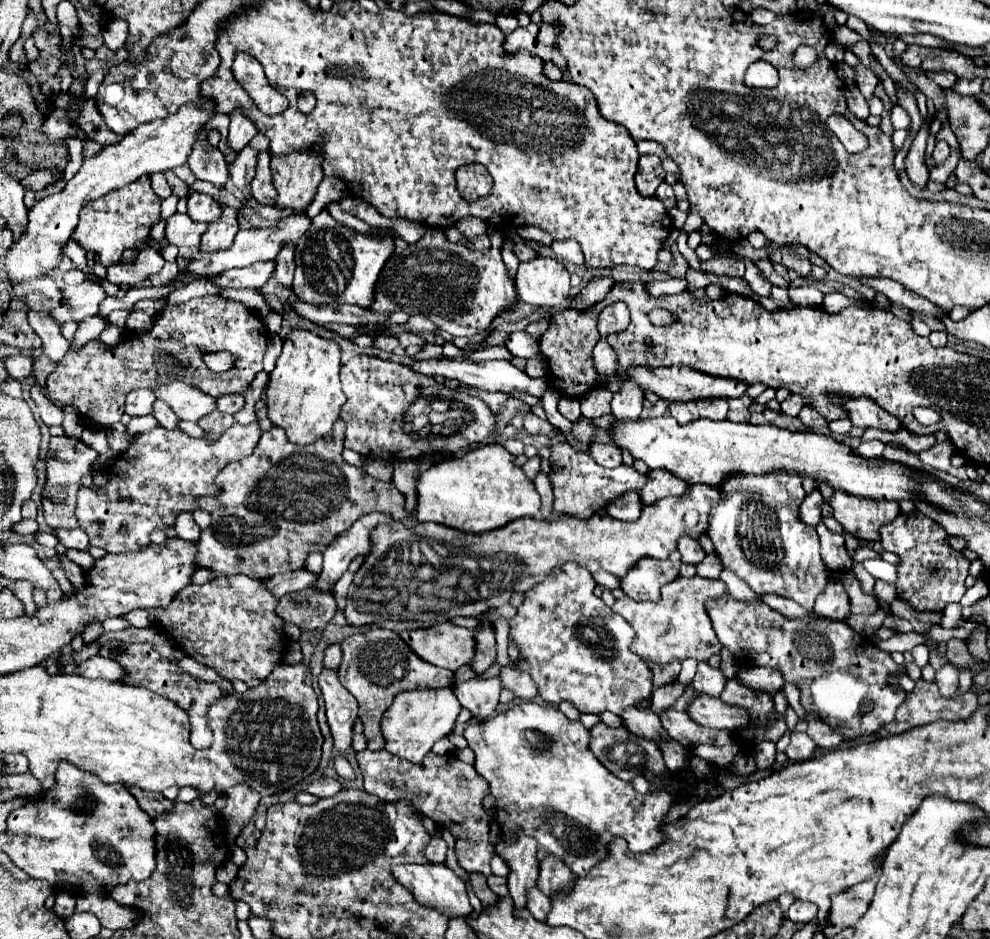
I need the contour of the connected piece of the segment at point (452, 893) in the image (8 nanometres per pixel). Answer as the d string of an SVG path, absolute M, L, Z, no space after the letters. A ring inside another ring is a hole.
M402 864L402 866L392 866L392 876L404 886L408 888L416 902L428 908L436 908L440 912L444 912L450 918L458 918L458 916L470 916L472 914L472 906L468 900L468 890L462 878L458 878L448 866L444 864Z

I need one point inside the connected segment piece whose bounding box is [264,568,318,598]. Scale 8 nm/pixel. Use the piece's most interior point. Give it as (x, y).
(281, 584)

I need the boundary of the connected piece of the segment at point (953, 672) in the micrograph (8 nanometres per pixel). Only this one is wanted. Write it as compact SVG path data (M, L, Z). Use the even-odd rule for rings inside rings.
M944 664L938 672L936 672L936 680L934 680L940 688L940 694L950 698L956 690L958 690L958 670L952 664Z

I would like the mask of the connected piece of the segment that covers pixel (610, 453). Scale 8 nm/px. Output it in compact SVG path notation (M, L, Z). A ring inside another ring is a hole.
M594 442L590 448L590 456L604 468L616 468L622 464L622 452L614 444Z

